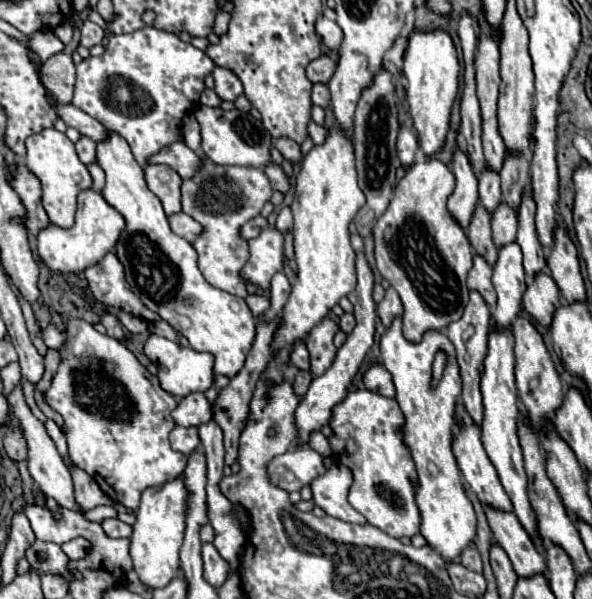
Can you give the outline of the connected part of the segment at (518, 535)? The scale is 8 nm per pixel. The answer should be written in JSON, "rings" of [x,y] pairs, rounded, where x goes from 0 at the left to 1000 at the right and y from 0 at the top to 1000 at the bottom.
{"rings":[[[819,846],[819,860],[833,886],[833,900],[856,920],[877,963],[924,957],[921,930],[900,913],[900,903],[880,880],[873,860],[856,853],[833,853],[833,846]]]}

